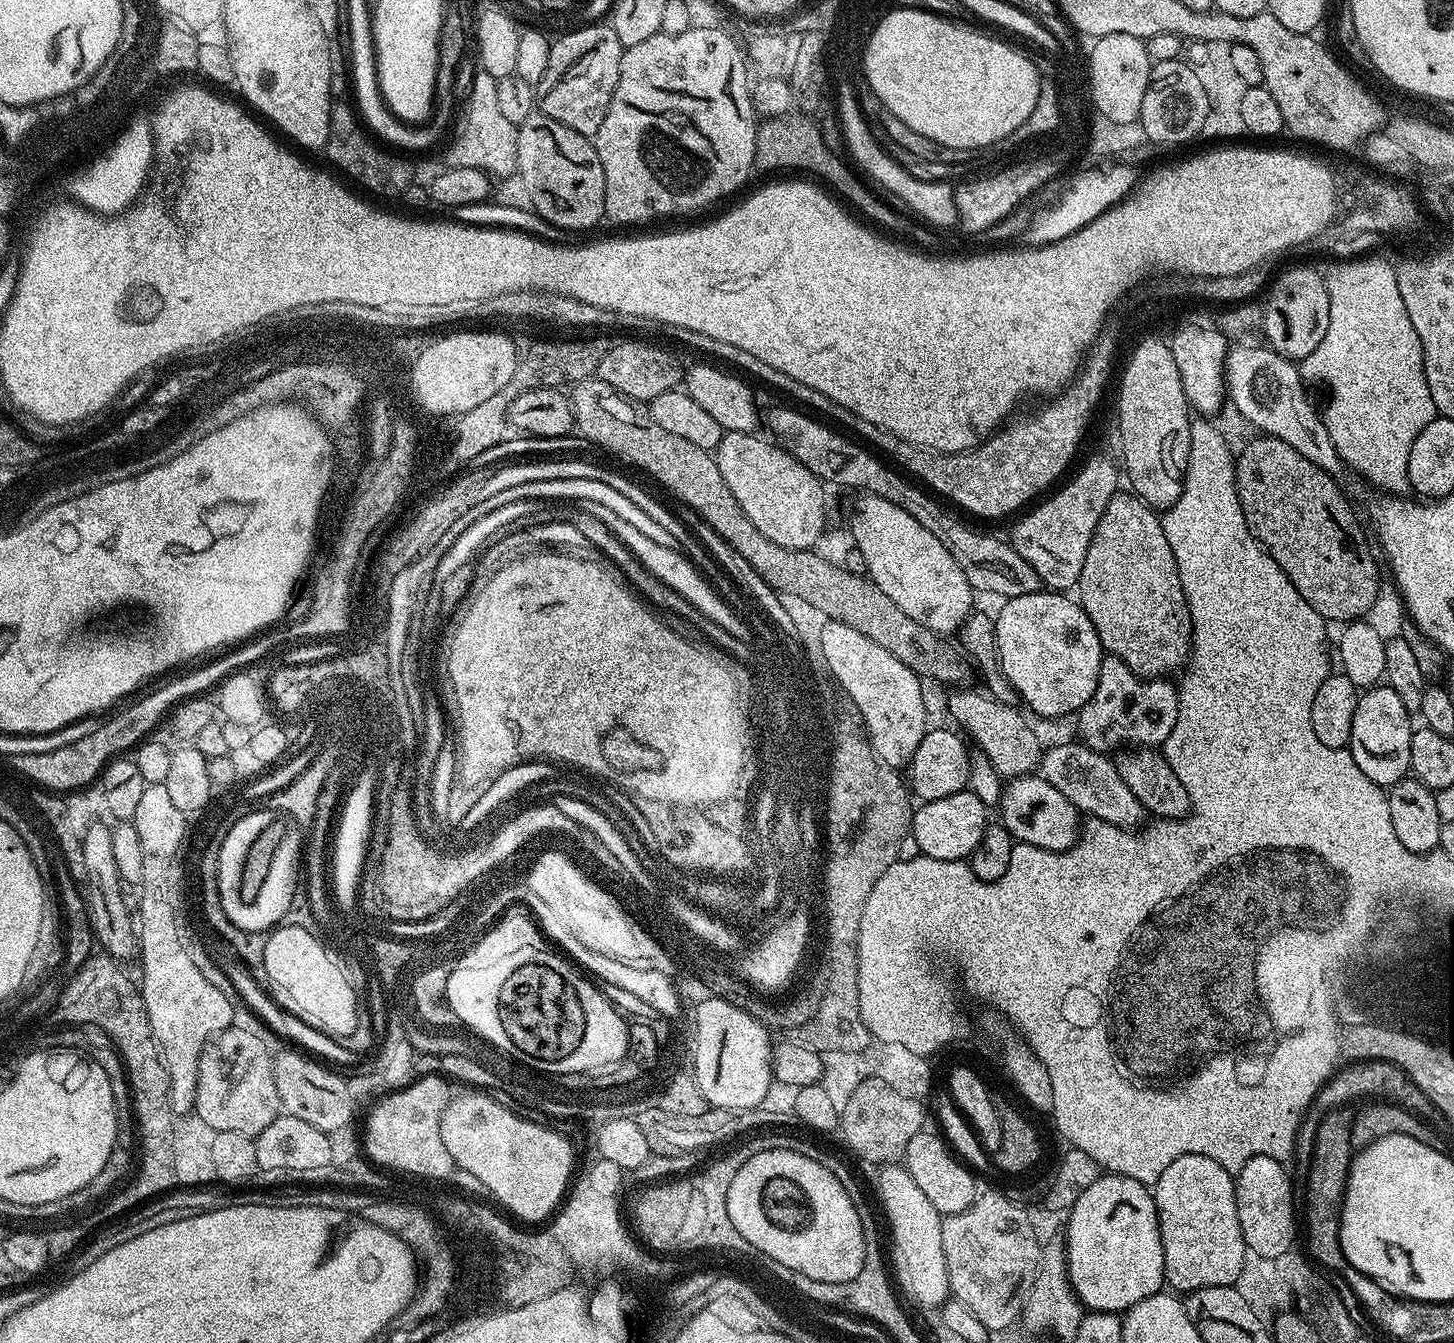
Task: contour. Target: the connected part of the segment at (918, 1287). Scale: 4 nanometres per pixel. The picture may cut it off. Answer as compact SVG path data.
M900 1166L895 1171L884 1175L883 1189L878 1193L880 1204L884 1207L884 1216L888 1219L888 1228L892 1231L892 1268L897 1285L904 1287L904 1292L912 1300L917 1300L924 1308L943 1305L949 1299L948 1271L946 1270L946 1254L942 1250L942 1213L922 1194L918 1182L909 1174L908 1169Z

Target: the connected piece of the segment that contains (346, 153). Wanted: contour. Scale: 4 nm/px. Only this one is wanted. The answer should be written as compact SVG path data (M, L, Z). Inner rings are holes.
M351 103L338 106L335 108L334 114L330 114L330 134L326 145L327 152L329 162L338 171L345 172L350 179L357 180L362 187L369 188L370 191L377 192L380 196L400 198L403 191L414 183L412 168L403 160L402 157L404 156L377 143L366 131L361 117L354 111Z

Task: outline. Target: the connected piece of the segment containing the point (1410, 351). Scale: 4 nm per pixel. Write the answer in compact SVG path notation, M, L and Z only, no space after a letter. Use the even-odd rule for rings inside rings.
M1367 254L1355 259L1337 259L1329 263L1328 272L1323 273L1326 294L1330 294L1330 326L1326 326L1326 334L1322 337L1322 342L1314 346L1314 350L1304 360L1299 361L1298 367L1301 377L1305 381L1321 380L1328 387L1328 405L1322 408L1324 425L1332 439L1332 445L1338 450L1338 454L1344 459L1345 465L1349 469L1361 472L1374 487L1380 488L1384 494L1404 494L1409 491L1408 486L1408 463L1410 462L1410 446L1414 446L1414 438L1430 426L1432 420L1437 419L1438 413L1434 406L1434 398L1430 398L1430 386L1426 386L1426 370L1424 369L1424 355L1422 354L1422 342L1415 332L1414 326L1410 323L1410 318L1406 314L1406 305L1402 303L1402 294L1398 291L1398 280L1396 269L1390 263L1387 264L1382 257L1377 254Z

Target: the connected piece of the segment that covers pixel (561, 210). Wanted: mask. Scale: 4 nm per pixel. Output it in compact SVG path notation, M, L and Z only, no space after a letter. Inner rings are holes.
M533 110L517 127L516 141L516 172L528 191L531 211L565 233L584 232L605 219L602 162L598 162L595 143L589 137Z

